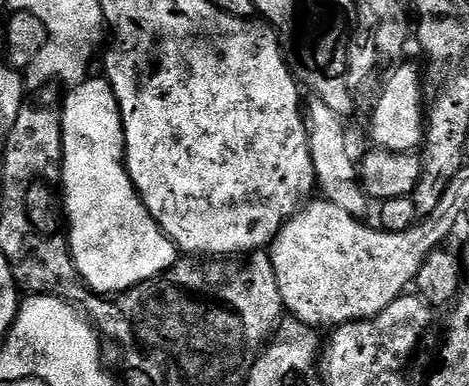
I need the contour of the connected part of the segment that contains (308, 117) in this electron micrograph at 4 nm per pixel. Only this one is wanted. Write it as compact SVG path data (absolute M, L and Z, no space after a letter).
M312 101L311 104L306 104L305 122L318 194L327 202L349 213L354 219L366 220L373 207L358 180L356 160L351 160L351 155L347 152L347 131L343 128L344 120L333 114L324 103Z

